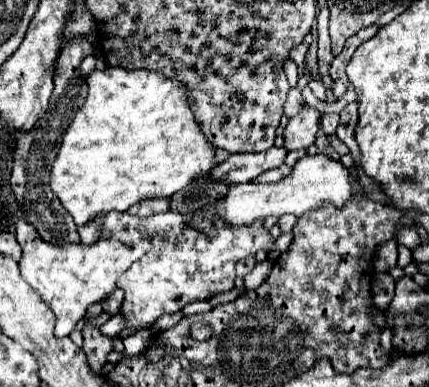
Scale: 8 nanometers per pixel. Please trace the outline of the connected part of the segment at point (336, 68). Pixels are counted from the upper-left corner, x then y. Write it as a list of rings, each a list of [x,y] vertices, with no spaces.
[[[373,24],[373,26],[369,26],[369,28],[363,28],[363,32],[357,32],[355,36],[351,36],[351,40],[347,40],[343,52],[341,52],[339,56],[335,56],[333,62],[331,62],[331,66],[329,66],[329,74],[331,74],[333,82],[335,82],[335,80],[341,80],[341,82],[347,84],[347,86],[351,84],[349,78],[347,78],[347,74],[345,74],[345,66],[351,62],[351,58],[353,58],[355,50],[359,48],[359,44],[365,42],[365,40],[369,40],[371,36],[375,36],[377,30],[379,30],[379,26]]]

